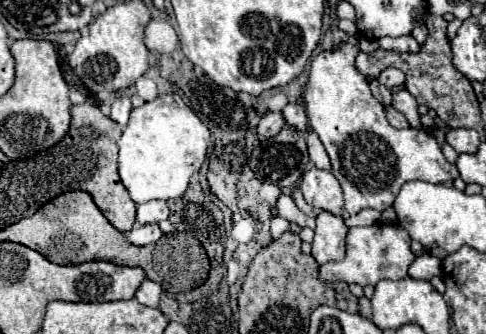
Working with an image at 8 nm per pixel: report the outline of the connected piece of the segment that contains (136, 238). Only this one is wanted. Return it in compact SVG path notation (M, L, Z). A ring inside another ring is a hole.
M134 225L134 229L128 233L128 241L132 245L150 245L156 243L162 237L162 231L158 225Z

